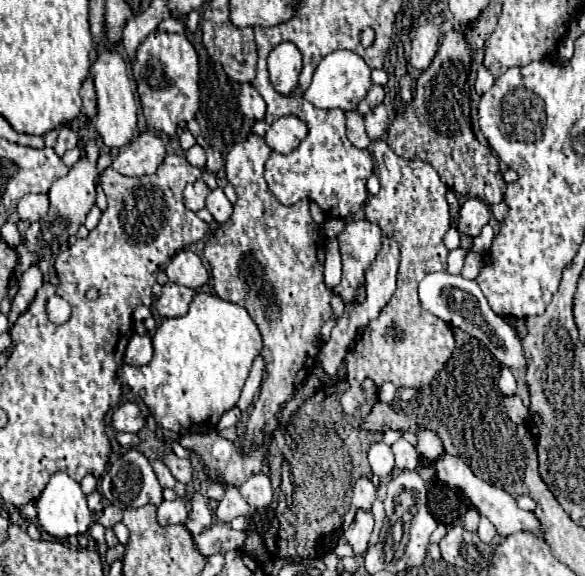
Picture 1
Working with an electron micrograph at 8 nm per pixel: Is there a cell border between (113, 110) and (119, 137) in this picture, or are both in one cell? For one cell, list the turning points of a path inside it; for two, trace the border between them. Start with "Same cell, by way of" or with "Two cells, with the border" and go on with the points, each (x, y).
Same cell, by way of (124, 122)

